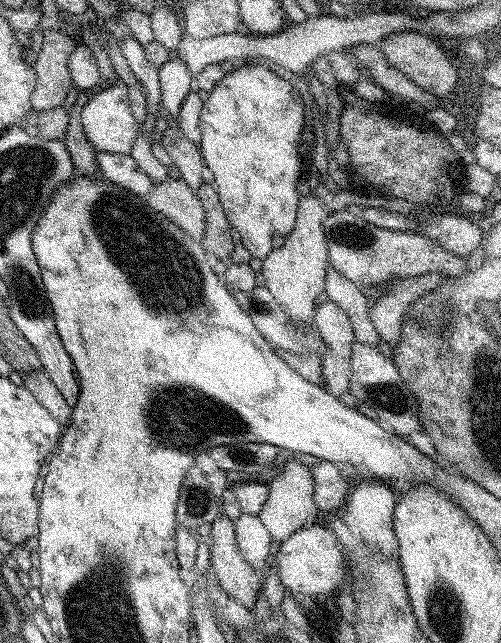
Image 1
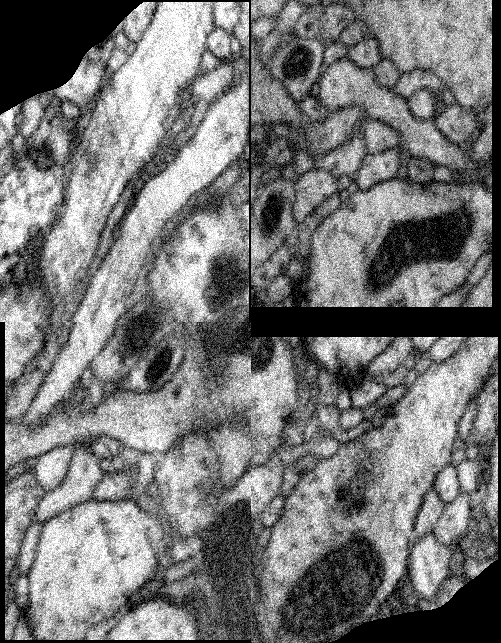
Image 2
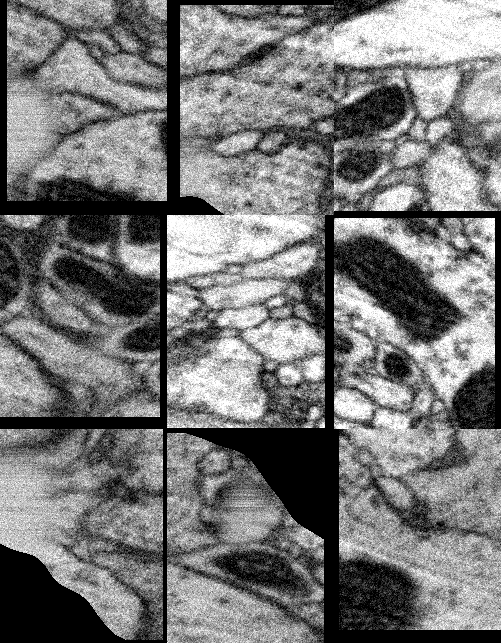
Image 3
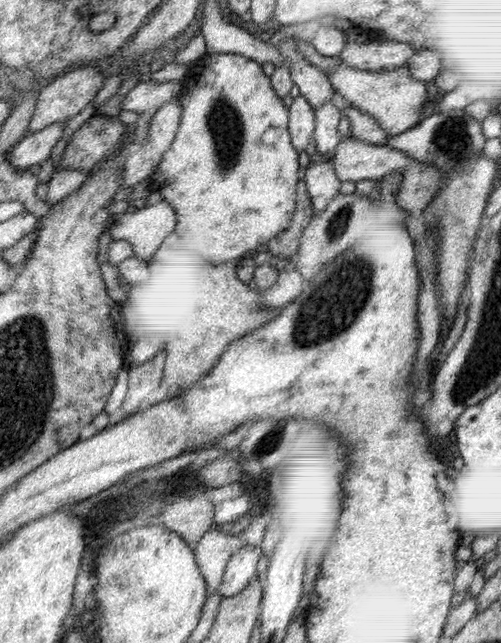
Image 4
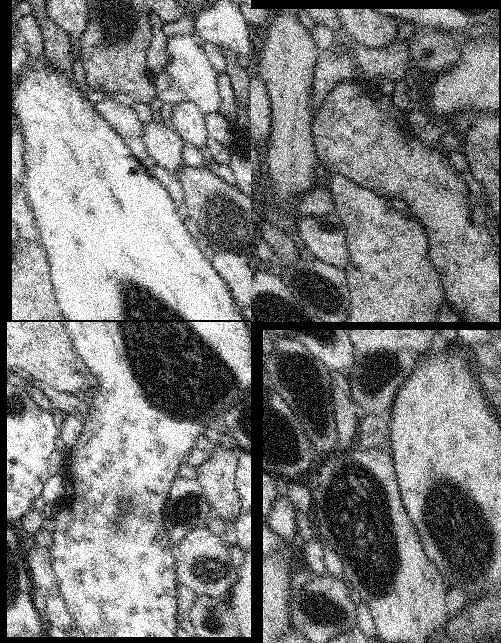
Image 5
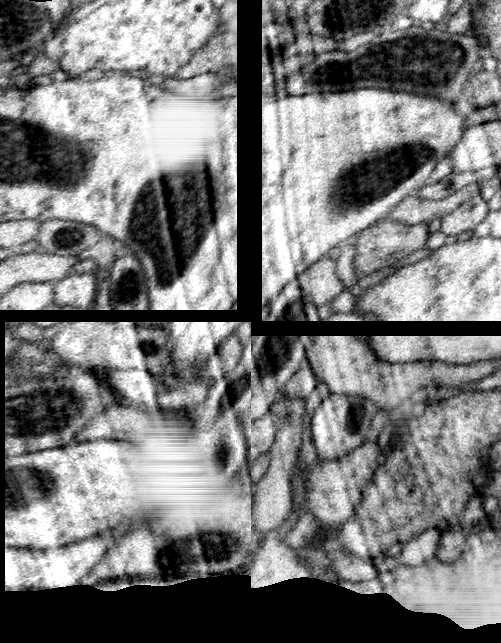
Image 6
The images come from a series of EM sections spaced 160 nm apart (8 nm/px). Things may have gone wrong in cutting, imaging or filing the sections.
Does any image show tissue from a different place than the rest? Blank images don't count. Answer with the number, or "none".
none

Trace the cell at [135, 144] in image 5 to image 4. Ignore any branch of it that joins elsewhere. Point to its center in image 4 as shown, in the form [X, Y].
[387, 95]

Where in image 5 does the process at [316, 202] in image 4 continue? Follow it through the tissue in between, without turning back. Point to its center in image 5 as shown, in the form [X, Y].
[189, 125]

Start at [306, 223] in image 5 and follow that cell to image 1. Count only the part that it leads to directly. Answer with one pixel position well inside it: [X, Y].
[362, 254]

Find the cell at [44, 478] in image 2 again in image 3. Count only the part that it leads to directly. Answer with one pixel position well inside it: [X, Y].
[346, 402]

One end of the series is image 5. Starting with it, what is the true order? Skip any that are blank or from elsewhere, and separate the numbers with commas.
5, 3, 6, 1, 4, 2

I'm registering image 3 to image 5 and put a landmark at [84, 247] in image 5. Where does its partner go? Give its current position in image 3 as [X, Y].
[186, 609]

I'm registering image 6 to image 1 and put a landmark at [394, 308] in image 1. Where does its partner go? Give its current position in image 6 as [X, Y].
[291, 456]

